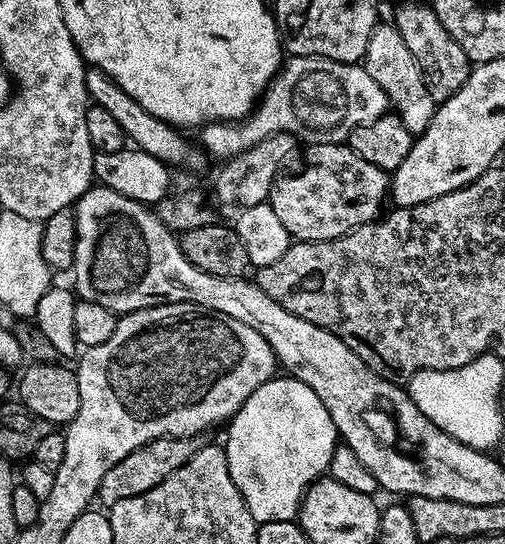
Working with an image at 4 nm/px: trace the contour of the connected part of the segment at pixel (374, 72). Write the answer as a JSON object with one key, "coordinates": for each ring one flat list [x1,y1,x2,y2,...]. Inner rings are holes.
{"coordinates":[[377,23,376,29,370,34,370,42,366,46,362,66,370,74,370,78,374,78,374,82,382,86,395,115,399,116,406,130,419,134,426,130,426,126,430,126,438,102,430,94,422,70,418,62,414,62,414,54,410,54,406,42,402,42,402,34,398,34,395,23]]}

